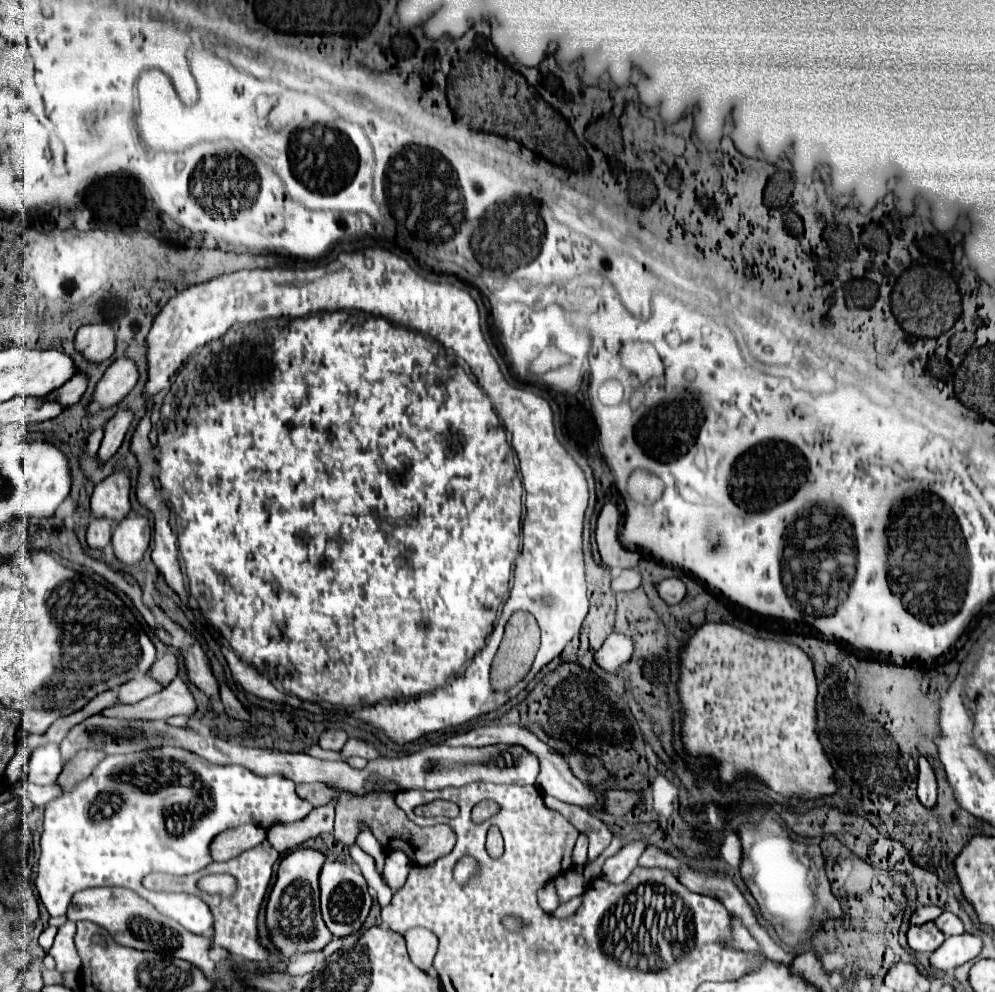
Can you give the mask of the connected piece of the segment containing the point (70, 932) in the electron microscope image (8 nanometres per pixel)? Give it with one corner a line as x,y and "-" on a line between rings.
67,920
59,928
59,932
55,936
55,942
47,952
55,958
57,970
79,970
81,968
81,958
77,954
73,938
75,938
75,922

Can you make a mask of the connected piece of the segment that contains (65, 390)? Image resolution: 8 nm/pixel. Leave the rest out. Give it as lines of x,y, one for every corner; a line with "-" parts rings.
75,374
61,388
57,388
57,392
47,394
47,400
57,402
61,406
73,406
81,400
85,388
87,388
87,378
83,374

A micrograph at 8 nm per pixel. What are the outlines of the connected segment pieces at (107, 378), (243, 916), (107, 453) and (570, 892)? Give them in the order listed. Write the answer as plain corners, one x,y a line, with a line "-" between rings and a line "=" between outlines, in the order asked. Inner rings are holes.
127,358
115,360
105,370
103,378
97,382
93,398
87,404
87,410
91,414
95,414
99,410
119,404
131,392
131,388
137,384
137,378
139,378
137,366
131,360
127,360
=
265,840
259,846
243,852
241,856
227,860
227,862
213,862
207,866
207,870
191,874
191,876
179,876
179,878
167,878
169,882
169,890
181,890
187,894
195,894
201,896
203,902
211,908
213,916
215,916
215,938
213,942
223,946
225,950
229,950
235,958
241,960
265,960
267,958
267,950
257,942
257,912
261,908
261,900
265,898
269,880
271,880
271,872
273,872
273,864
279,860
279,852
-
217,872
227,872
231,876
237,878
237,892
233,896
211,896
211,894
203,894
197,888
197,880
205,874
217,874
=
123,408
123,410
119,410
119,412
107,422
107,426
105,426
105,436
103,436
101,448
99,448
99,452
97,452
97,458
99,458
101,464
107,462
107,460
117,452
117,448
121,446
121,442
123,442
123,438
125,438
125,432
127,432
131,420
133,420
133,412
=
563,872
563,874
559,874
553,880
553,884
555,884
555,892
559,896
559,902
567,902
573,896
583,894
585,888
587,888
585,878
581,874
575,874
575,872

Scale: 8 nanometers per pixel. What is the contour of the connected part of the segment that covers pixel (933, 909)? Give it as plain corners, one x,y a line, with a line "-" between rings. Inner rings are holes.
921,906
921,908
917,908
913,914
911,914
911,924
915,924
915,926
921,926
921,924
925,924
925,922
933,922
939,914
941,914
943,910
941,908
937,908
937,906

